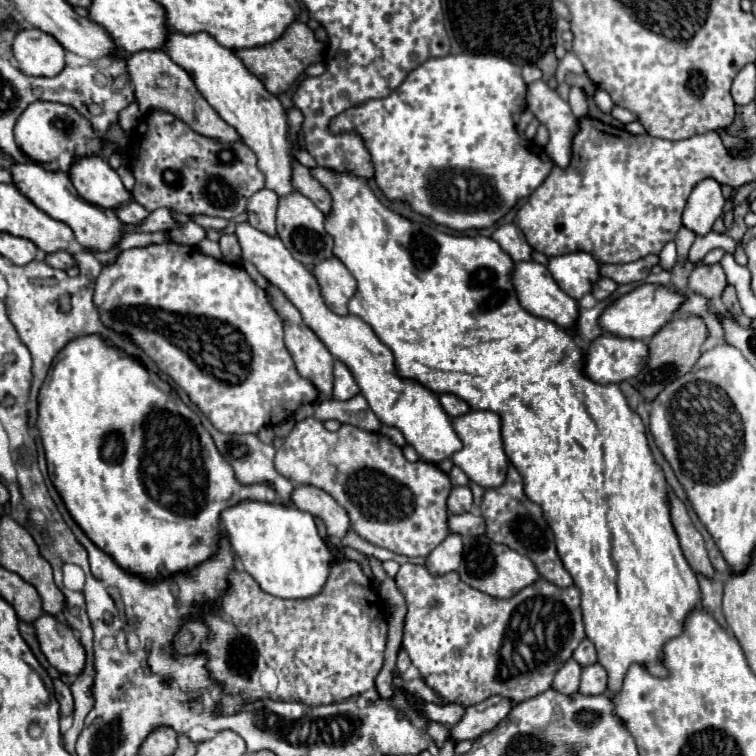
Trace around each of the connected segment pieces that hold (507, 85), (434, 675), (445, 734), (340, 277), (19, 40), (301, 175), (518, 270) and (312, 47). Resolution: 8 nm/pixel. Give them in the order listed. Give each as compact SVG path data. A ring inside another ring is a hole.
M448 54L414 68L390 96L340 112L328 130L332 134L356 132L364 140L374 166L374 182L388 200L408 202L416 214L430 222L466 232L494 226L520 198L530 196L554 166L544 148L524 146L514 124L514 114L524 108L526 82L520 76L520 66L490 54Z
M402 564L394 580L404 594L408 608L402 648L408 652L426 684L440 692L448 702L472 706L496 694L524 702L552 686L558 668L572 656L586 636L580 612L580 590L576 586L556 588L556 584L540 578L536 584L520 590L508 600L492 600L492 596L468 588L456 572L434 576L426 566Z
M431 721L428 723L427 733L437 744L438 748L441 748L444 745L446 739L449 738L450 729L447 725Z
M332 256L332 260L324 260L314 268L314 276L322 288L322 296L328 308L340 316L348 314L348 302L356 294L356 278L348 272L348 268Z
M40 28L20 30L12 40L18 68L28 76L56 76L64 68L64 46Z
M294 162L294 188L304 194L306 198L310 198L326 216L330 216L332 212L332 196L330 192L310 174L308 168L304 168L302 164Z
M524 262L524 264L514 264L514 286L518 292L518 300L522 304L522 308L526 308L528 312L532 312L534 316L540 318L548 318L554 324L558 324L560 328L566 328L570 332L576 330L576 320L578 320L578 302L568 296L566 292L560 290L560 286L556 284L556 280L552 278L552 274L548 272L546 266L538 264L538 262Z
M292 22L288 26L288 30L284 32L284 36L272 44L260 46L260 48L250 48L250 50L236 50L236 56L244 62L244 66L264 82L264 86L268 88L268 92L272 94L282 94L288 92L294 82L298 80L298 76L312 64L322 62L324 60L324 44L314 36L314 32L310 30L308 24L302 22Z

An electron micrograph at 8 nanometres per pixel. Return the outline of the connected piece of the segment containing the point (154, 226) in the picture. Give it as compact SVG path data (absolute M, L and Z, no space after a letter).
M158 208L156 212L150 212L150 216L136 228L136 226L130 226L126 224L126 232L158 232L158 230L164 230L164 232L170 232L172 228L180 226L180 222L172 216L172 212L168 208Z

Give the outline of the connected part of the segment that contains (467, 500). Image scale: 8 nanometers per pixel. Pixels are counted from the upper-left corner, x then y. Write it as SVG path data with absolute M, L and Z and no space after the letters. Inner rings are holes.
M458 486L450 492L448 498L448 512L450 514L464 514L464 512L472 512L474 510L474 502L472 502L472 492L468 486Z

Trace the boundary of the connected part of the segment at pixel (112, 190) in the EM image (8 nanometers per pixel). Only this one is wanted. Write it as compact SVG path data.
M98 156L76 162L70 170L70 180L78 194L100 208L122 208L134 200L134 194L126 190L118 172Z

